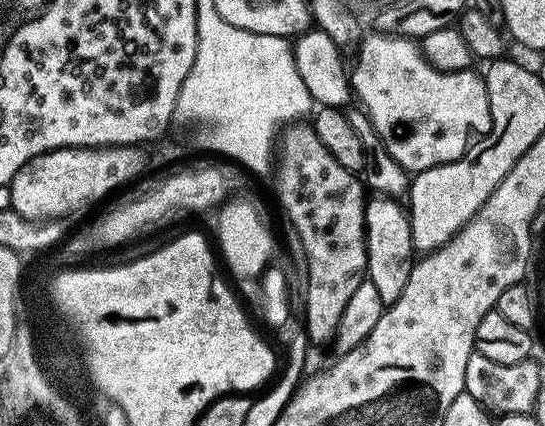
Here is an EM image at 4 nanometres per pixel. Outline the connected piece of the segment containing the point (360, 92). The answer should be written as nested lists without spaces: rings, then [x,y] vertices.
[[[373,35],[362,44],[358,69],[353,69],[352,72],[352,88],[357,99],[358,96],[362,99],[361,107],[370,117],[374,131],[382,139],[392,158],[411,174],[427,172],[432,166],[459,160],[470,147],[472,137],[486,132],[492,126],[485,79],[479,73],[477,76],[474,70],[438,72],[430,67],[421,55],[416,54],[415,41],[395,36]]]

